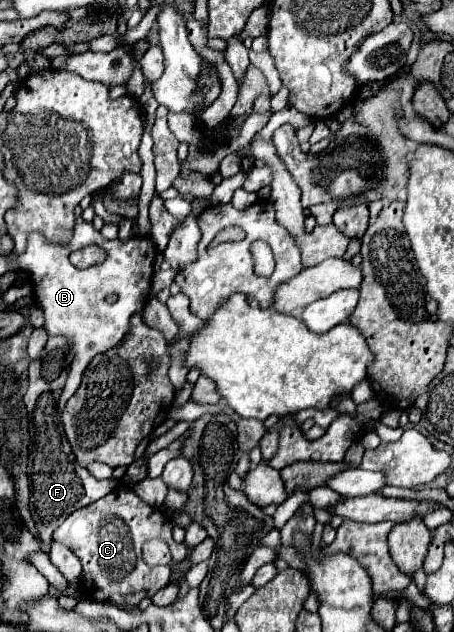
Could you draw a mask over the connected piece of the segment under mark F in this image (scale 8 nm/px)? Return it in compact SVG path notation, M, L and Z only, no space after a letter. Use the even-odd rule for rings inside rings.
M51 336L45 348L41 350L39 358L29 364L29 390L23 398L29 412L29 436L31 436L29 470L27 470L29 490L31 490L29 510L33 514L33 520L39 530L39 540L45 550L53 544L53 532L73 510L79 510L107 496L117 484L115 480L97 480L89 474L87 468L75 464L75 456L71 452L57 410L57 402L67 378L67 366L71 366L71 348L67 344L67 338Z

